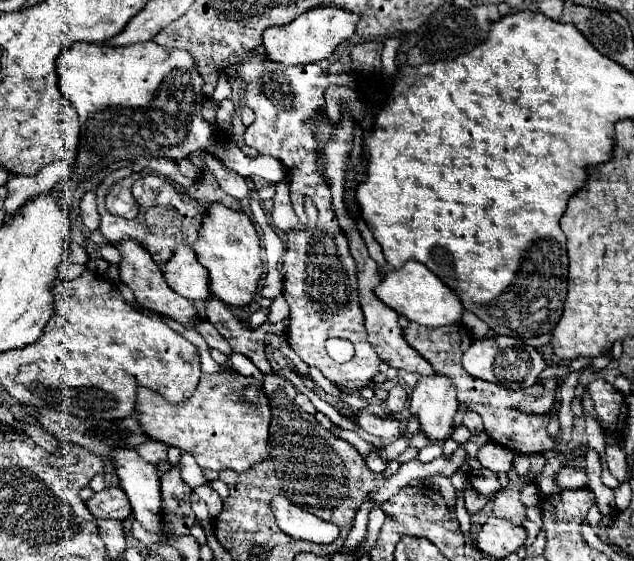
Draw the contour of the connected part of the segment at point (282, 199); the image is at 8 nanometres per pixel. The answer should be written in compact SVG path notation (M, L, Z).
M287 180L277 184L277 194L273 198L273 210L271 210L271 226L279 232L305 230L305 226L301 226L299 218L293 214L293 206L289 202L289 182Z

